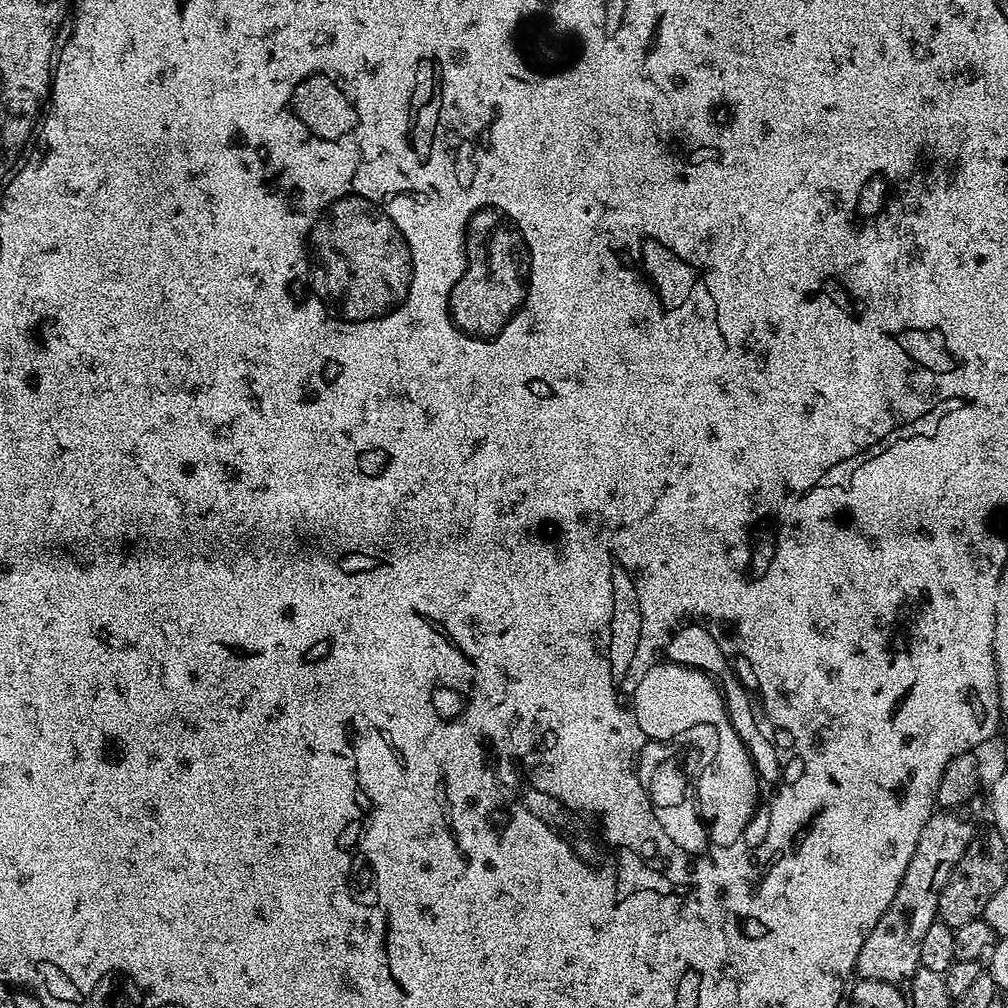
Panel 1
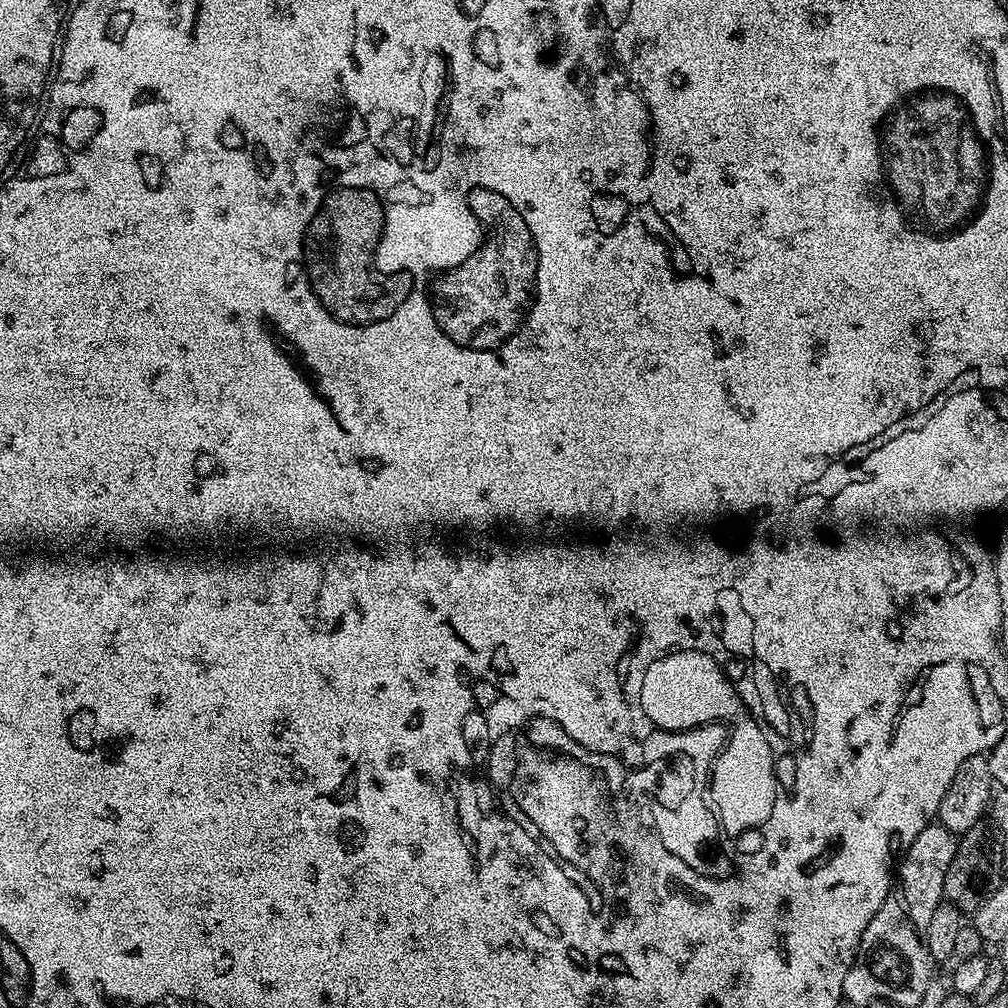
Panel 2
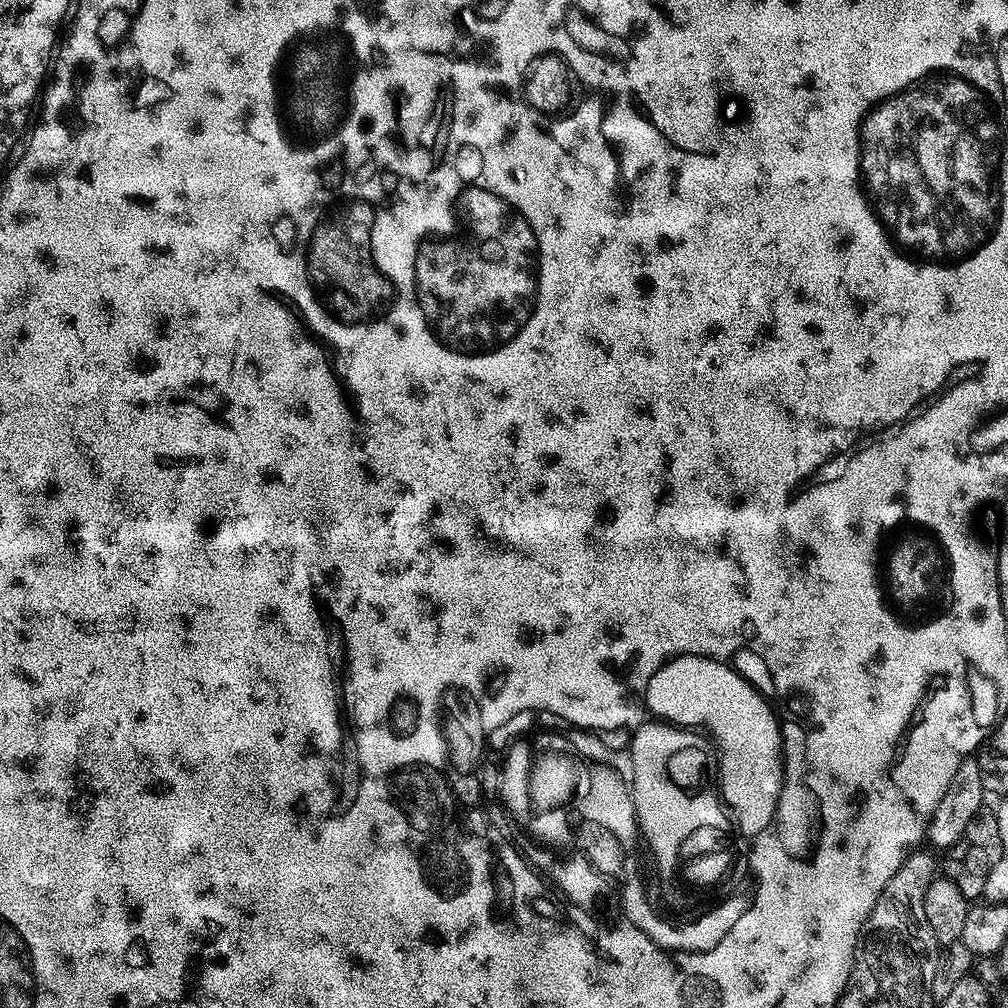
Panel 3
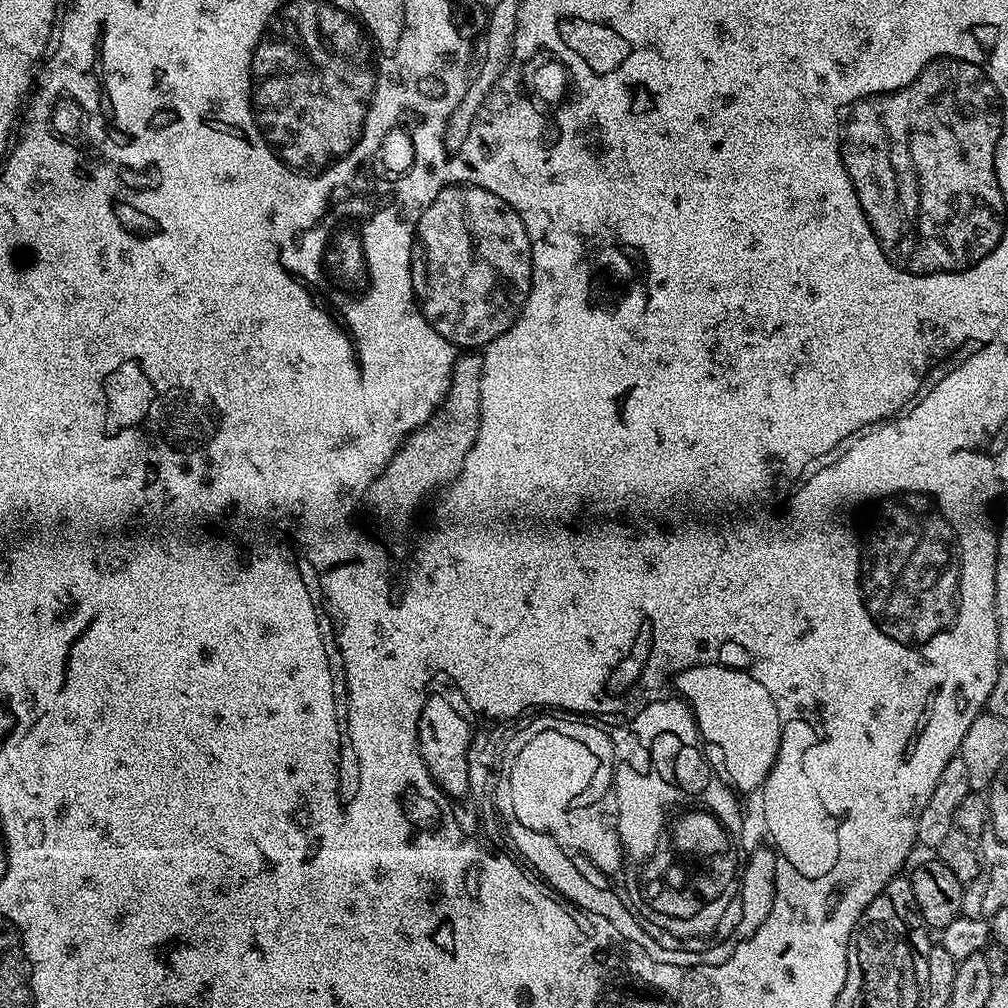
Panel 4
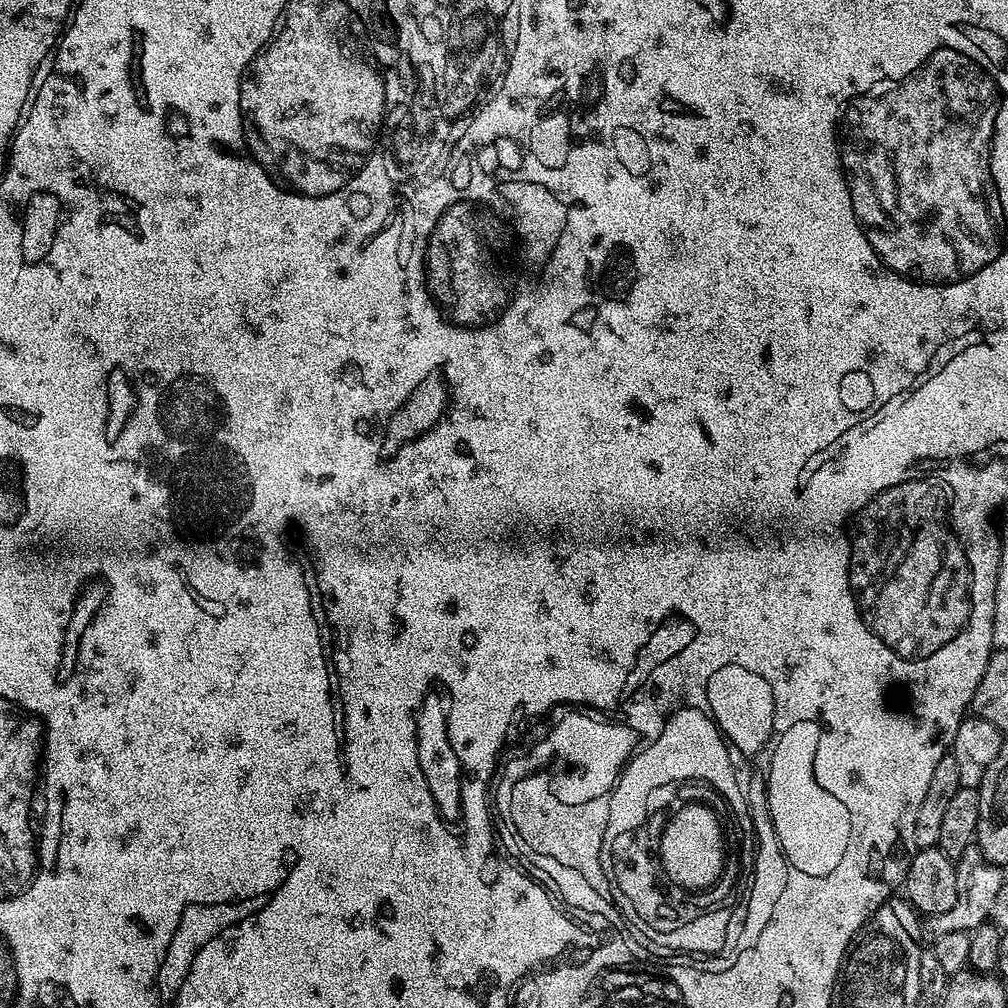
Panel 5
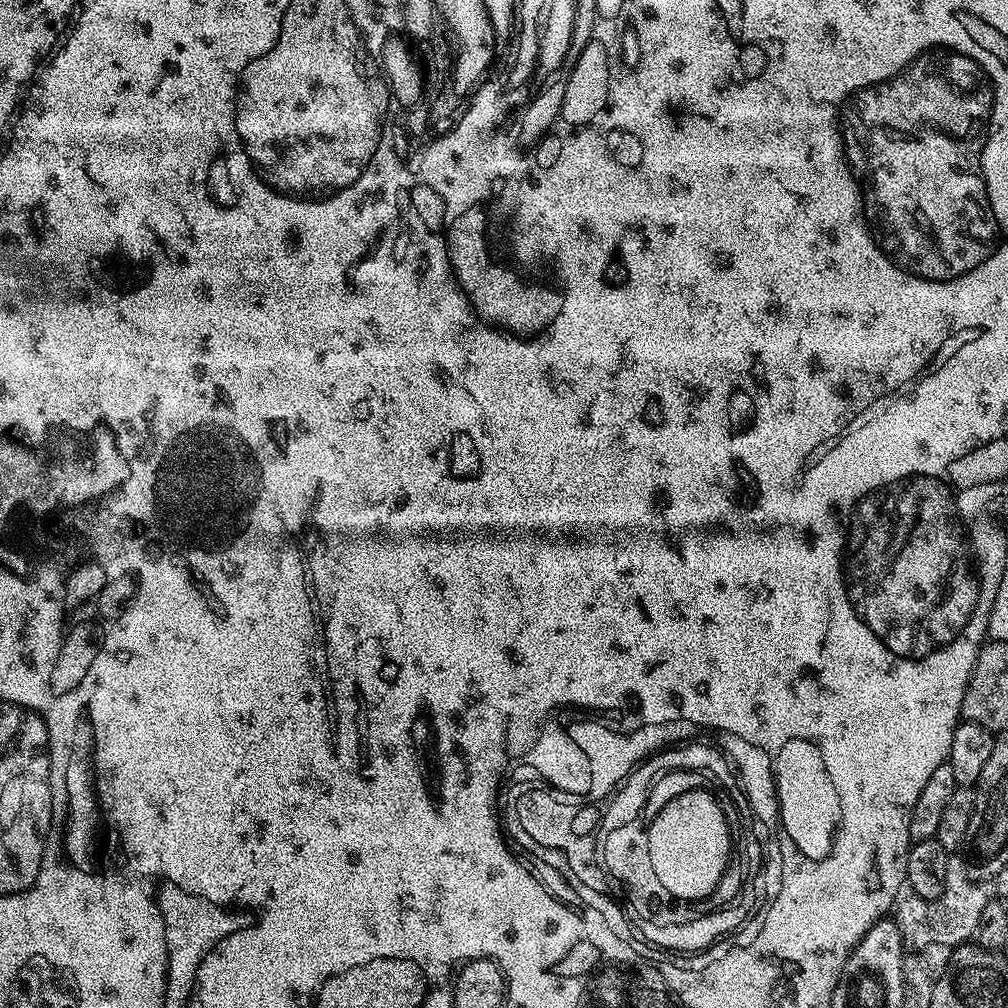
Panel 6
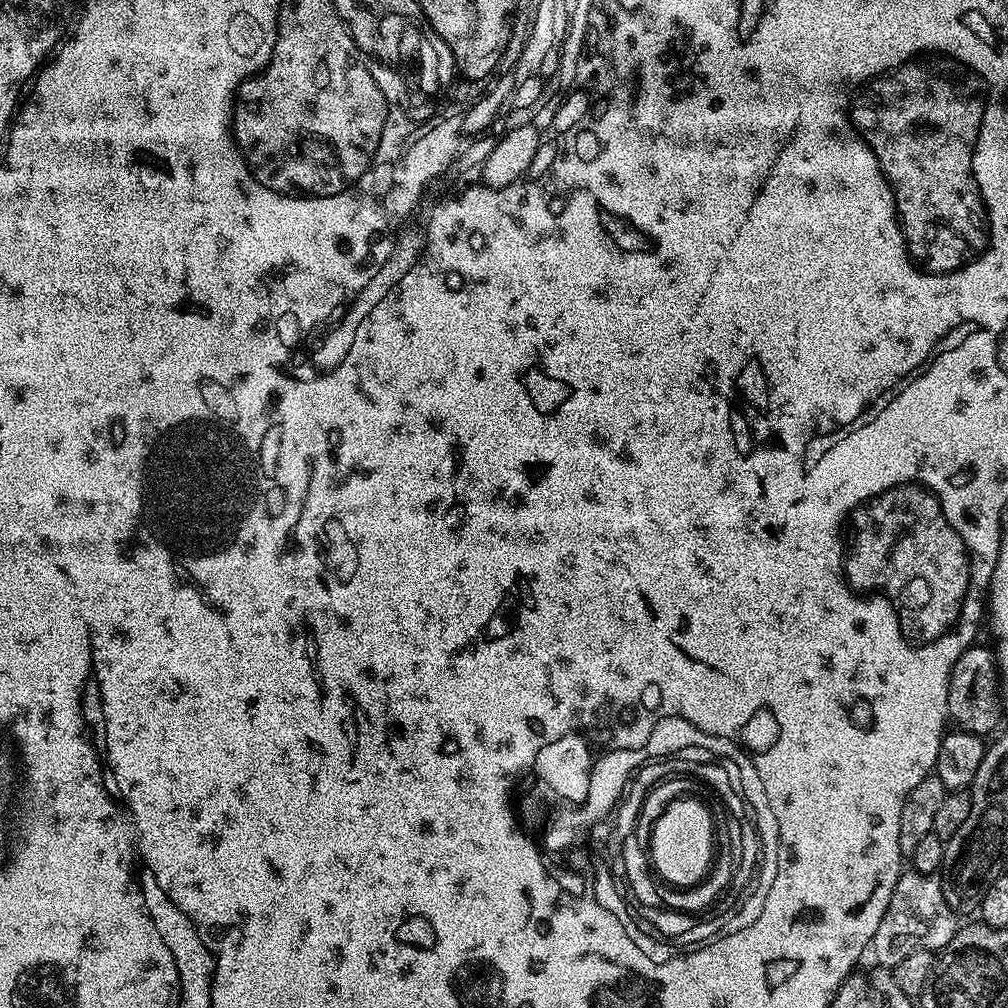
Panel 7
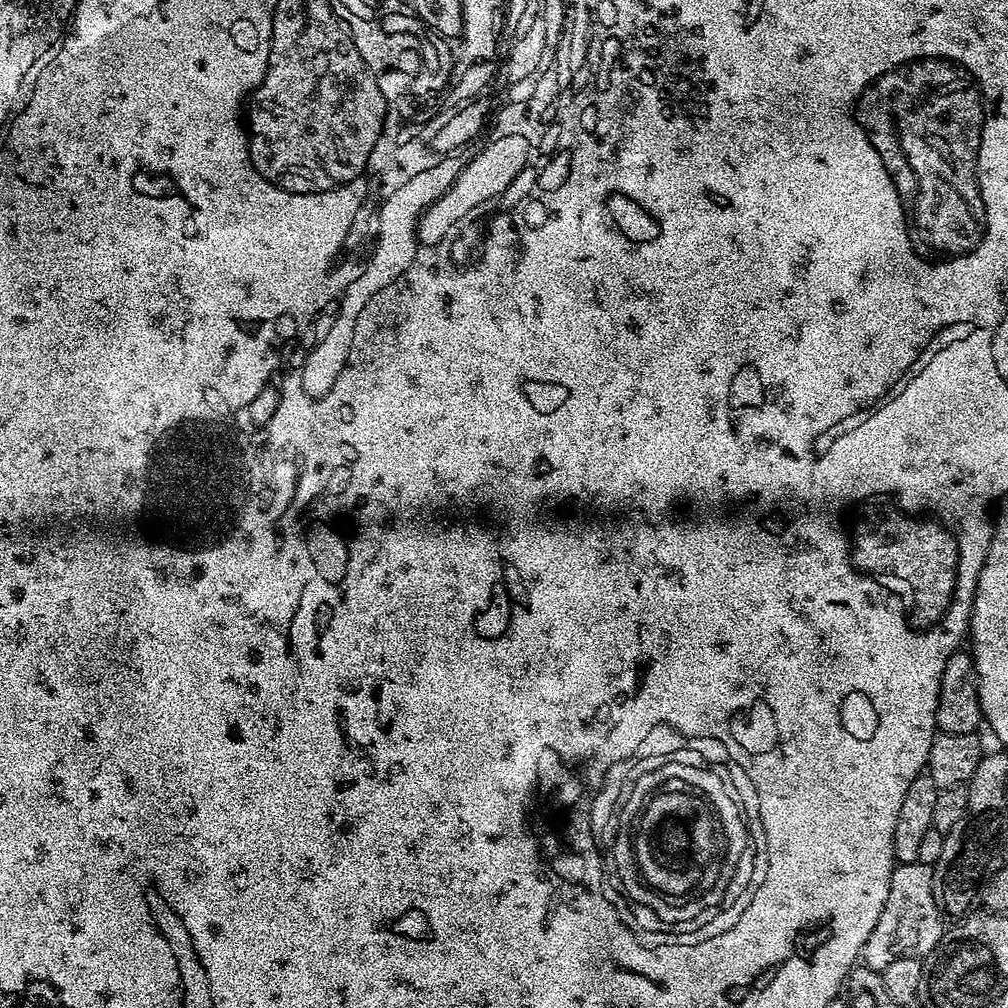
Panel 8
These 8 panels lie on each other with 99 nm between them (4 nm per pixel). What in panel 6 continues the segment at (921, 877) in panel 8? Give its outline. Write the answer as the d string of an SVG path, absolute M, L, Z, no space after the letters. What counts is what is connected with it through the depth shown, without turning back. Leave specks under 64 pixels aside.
M953 863L946 874L944 893L936 900L905 895L894 908L894 919L900 927L900 935L903 936L905 945L912 947L913 944L913 949L919 950L933 942L942 942L942 946L959 946L971 941L976 935L982 906L986 906L990 899L989 893L984 893L984 888L985 885L977 882L965 865L963 868L962 865Z

